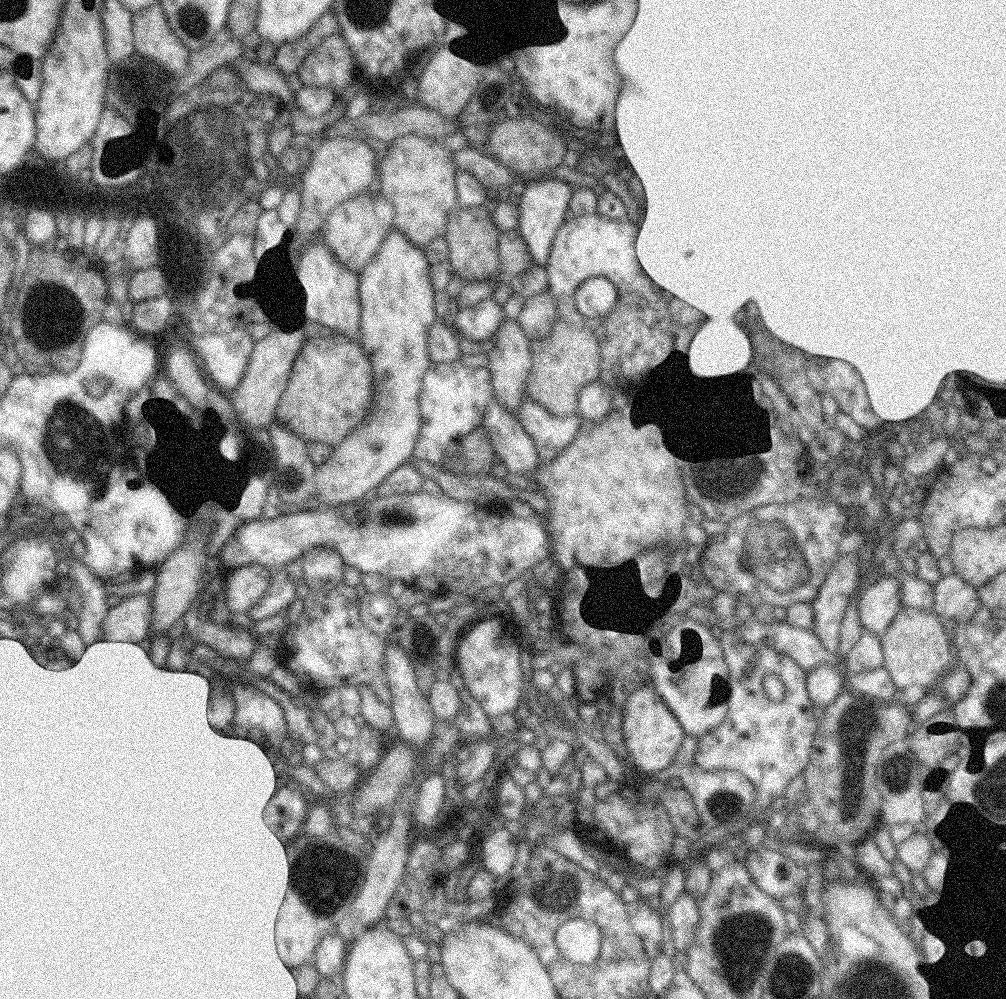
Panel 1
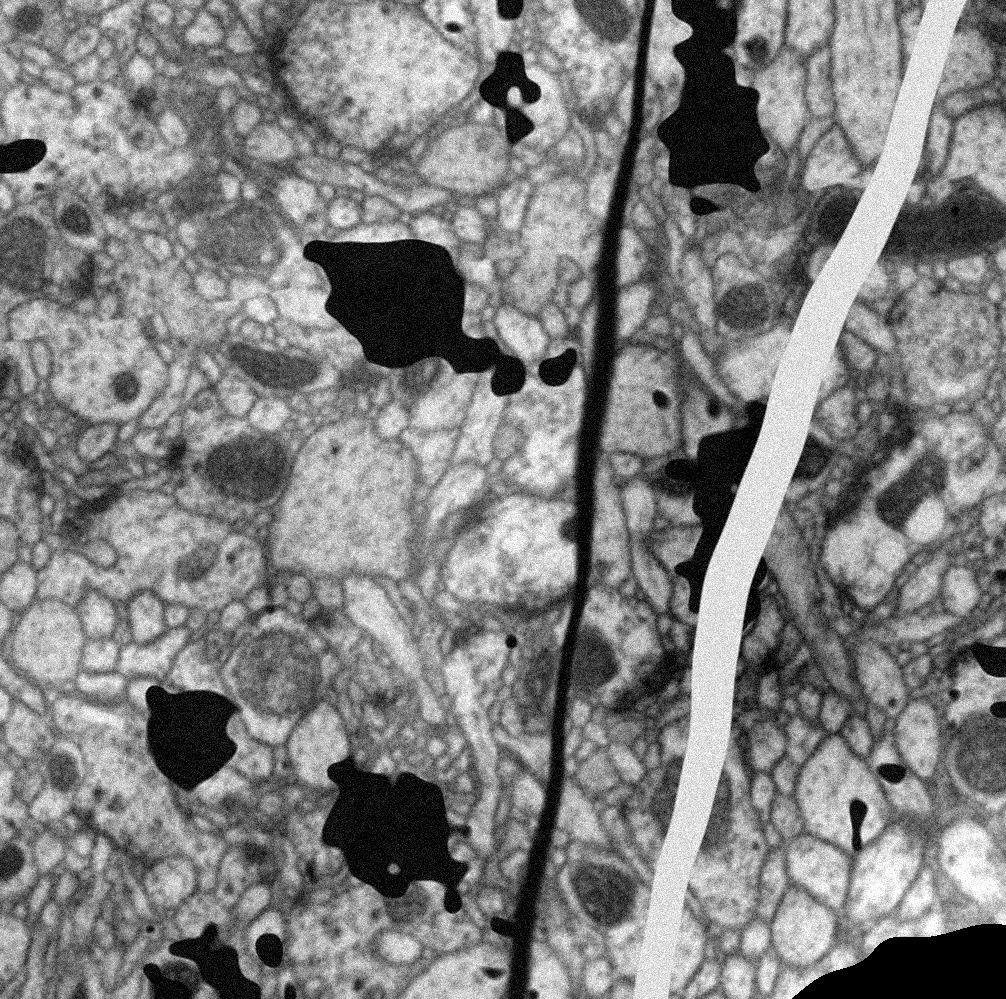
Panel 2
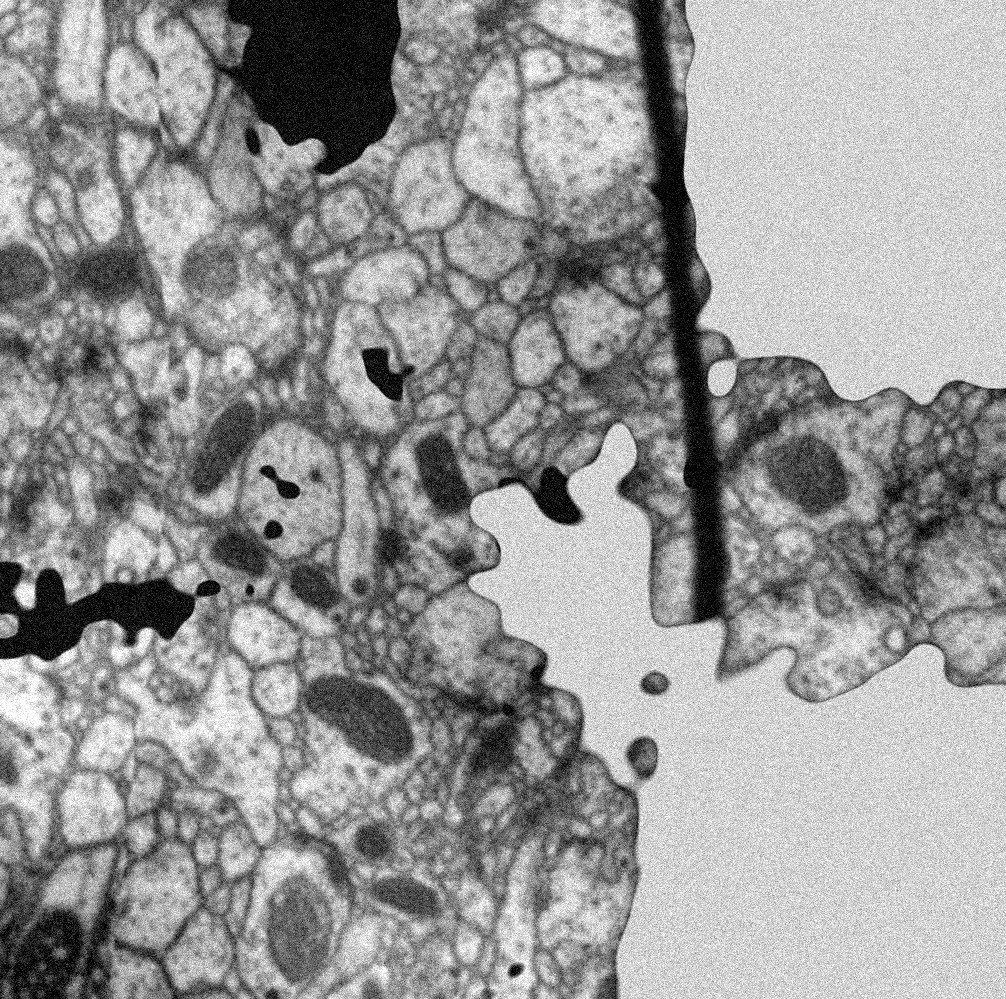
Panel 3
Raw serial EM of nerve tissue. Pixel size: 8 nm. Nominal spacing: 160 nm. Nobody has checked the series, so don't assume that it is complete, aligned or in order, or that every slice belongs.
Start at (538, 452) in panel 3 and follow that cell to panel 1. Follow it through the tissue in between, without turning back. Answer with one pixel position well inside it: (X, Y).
(539, 314)

